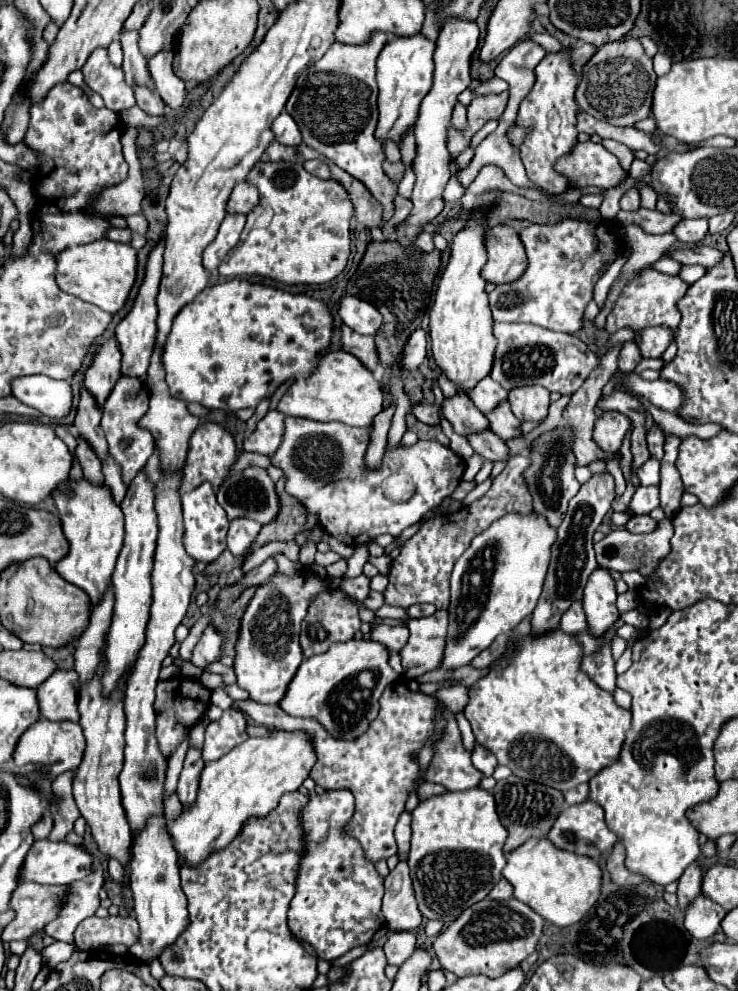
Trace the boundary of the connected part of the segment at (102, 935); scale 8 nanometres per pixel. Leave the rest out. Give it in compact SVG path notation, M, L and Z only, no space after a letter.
M90 916L74 930L74 942L80 950L94 950L110 944L132 946L138 938L138 922L132 916Z

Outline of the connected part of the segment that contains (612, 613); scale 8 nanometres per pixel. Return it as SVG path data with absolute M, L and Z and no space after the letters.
M596 568L584 590L584 612L588 620L588 632L592 636L604 636L618 620L616 588L614 580L604 568Z

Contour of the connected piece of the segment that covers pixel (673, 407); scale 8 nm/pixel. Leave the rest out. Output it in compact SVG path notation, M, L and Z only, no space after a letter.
M630 374L630 376L622 376L622 378L612 378L616 382L616 388L628 388L634 394L646 398L652 406L672 412L678 416L678 408L684 402L684 394L682 388L674 382L666 382L662 378L656 380L644 380L640 374Z

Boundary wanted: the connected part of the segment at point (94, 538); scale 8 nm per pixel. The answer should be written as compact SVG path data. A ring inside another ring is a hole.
M68 478L62 486L54 488L52 500L60 512L64 536L70 542L68 556L60 560L54 568L64 580L86 590L86 594L92 600L92 606L96 606L102 592L110 584L110 576L114 572L114 564L122 548L124 518L120 504L112 498L112 492L106 484L92 484L86 478Z

